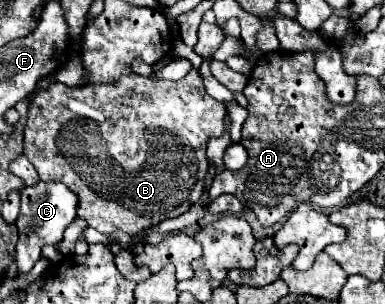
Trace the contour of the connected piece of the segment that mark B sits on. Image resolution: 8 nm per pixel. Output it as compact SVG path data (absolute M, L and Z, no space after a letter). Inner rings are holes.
M72 56L60 72L56 72L58 82L62 84L52 84L48 90L36 92L30 100L28 124L24 130L24 154L34 164L40 180L64 182L78 194L78 216L102 234L112 234L116 230L140 234L166 218L178 218L190 210L204 190L204 176L208 172L206 144L210 138L220 138L226 132L226 108L222 102L208 96L198 70L192 68L178 82L144 78L152 74L152 68L154 72L162 70L162 63L160 60L154 66L146 66L142 60L136 60L136 64L132 64L133 74L121 76L113 84L84 86L84 64L80 56ZM62 138L68 138L70 142L66 154L62 154Z

